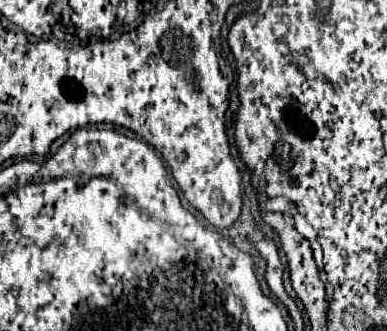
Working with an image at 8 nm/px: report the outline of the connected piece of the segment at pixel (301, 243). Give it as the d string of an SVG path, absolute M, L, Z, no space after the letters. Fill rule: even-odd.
M293 226L289 232L277 232L277 234L281 236L281 248L283 248L287 262L289 262L291 280L293 280L293 268L301 268L301 264L305 264L305 268L317 268L309 242L303 236L299 236L293 230Z

